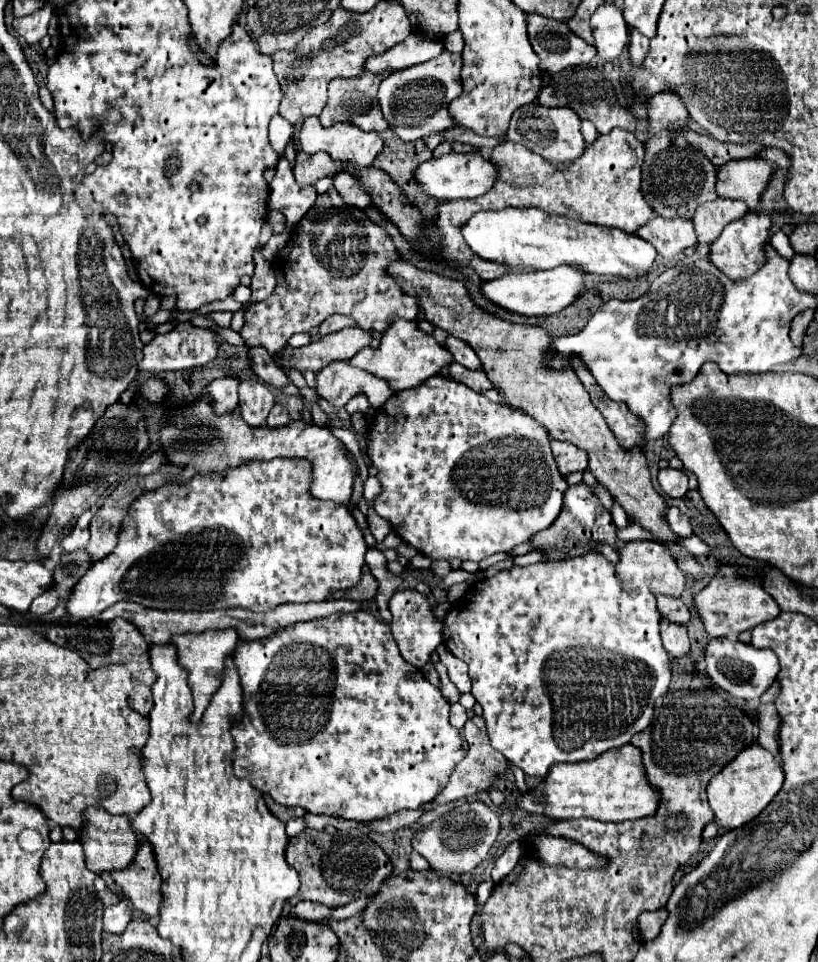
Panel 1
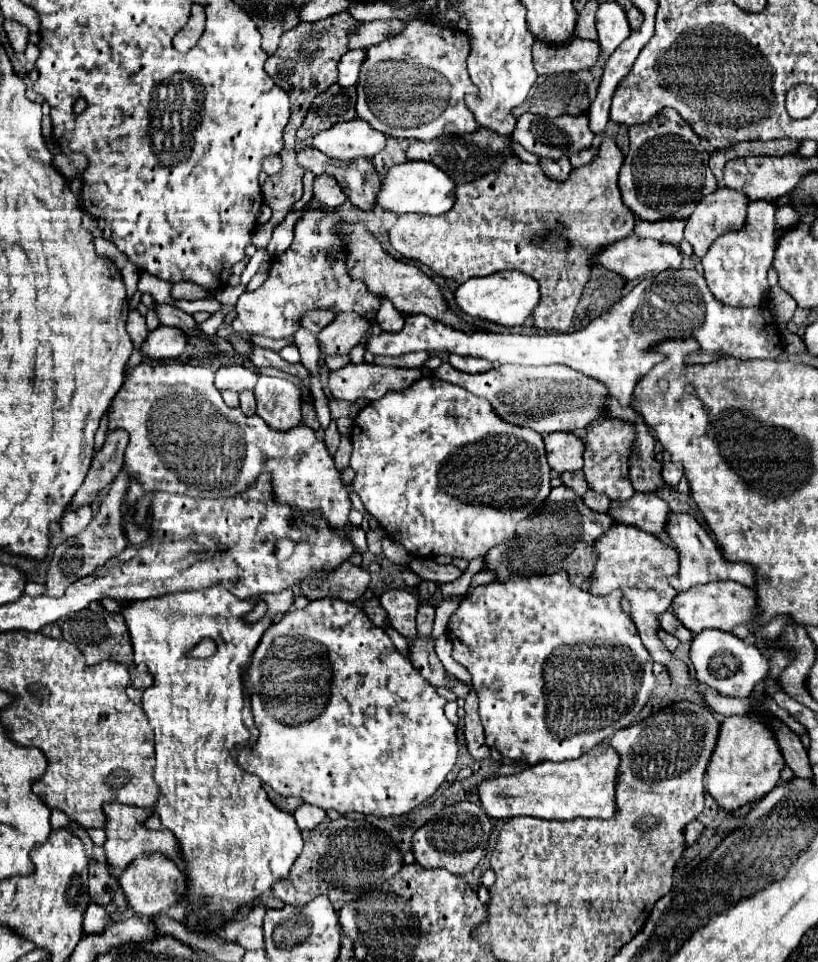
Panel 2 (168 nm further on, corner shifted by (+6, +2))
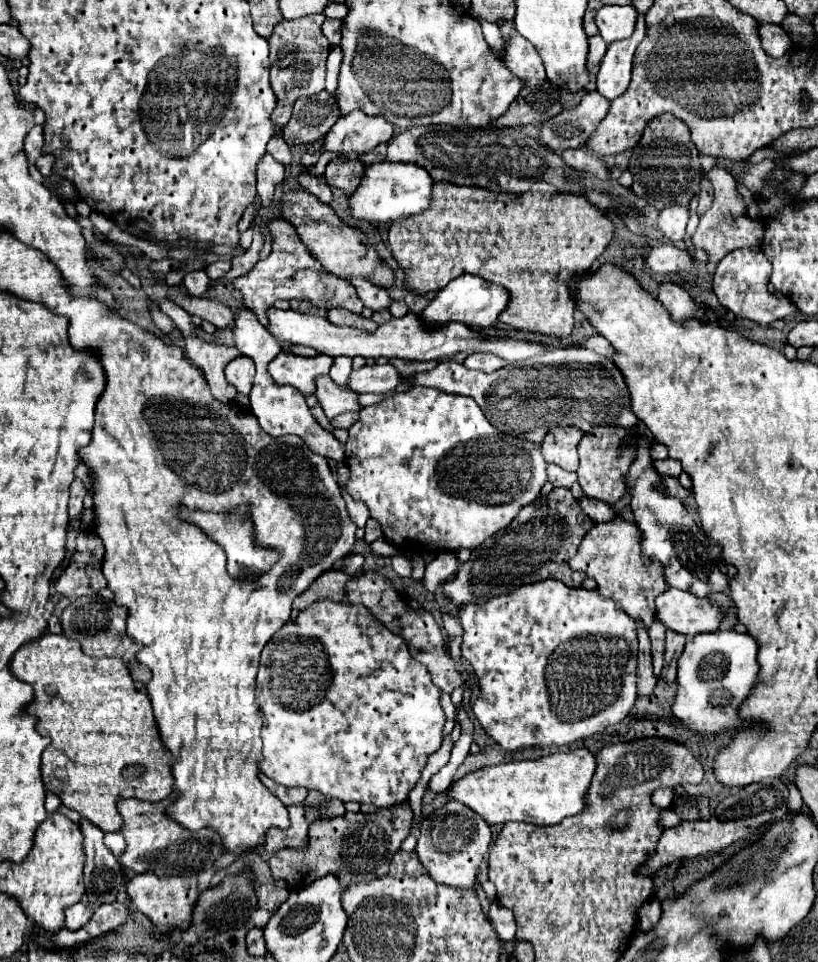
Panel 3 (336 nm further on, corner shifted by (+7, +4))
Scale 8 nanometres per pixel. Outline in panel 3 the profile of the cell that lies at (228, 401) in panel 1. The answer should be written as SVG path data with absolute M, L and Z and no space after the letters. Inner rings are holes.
M240 355L234 361L230 361L226 365L226 379L242 393L248 395L252 389L252 381L254 381L254 361L250 361L250 357Z

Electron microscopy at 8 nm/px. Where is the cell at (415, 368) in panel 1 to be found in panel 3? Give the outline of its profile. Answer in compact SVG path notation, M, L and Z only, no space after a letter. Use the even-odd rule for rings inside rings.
M350 277L348 281L350 281L350 285L354 285L354 289L356 289L358 297L362 299L364 307L370 307L372 311L380 311L380 309L392 305L392 299L386 293L386 289L370 283L368 279L364 279L364 277Z

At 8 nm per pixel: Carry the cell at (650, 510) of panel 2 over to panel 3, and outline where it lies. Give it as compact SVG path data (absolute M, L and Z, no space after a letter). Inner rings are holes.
M582 495L582 497L578 499L578 505L580 505L580 509L582 509L592 521L596 521L596 523L610 521L612 517L616 517L616 511L614 511L610 505L602 503L602 501L594 501L592 497L586 497L586 495Z

